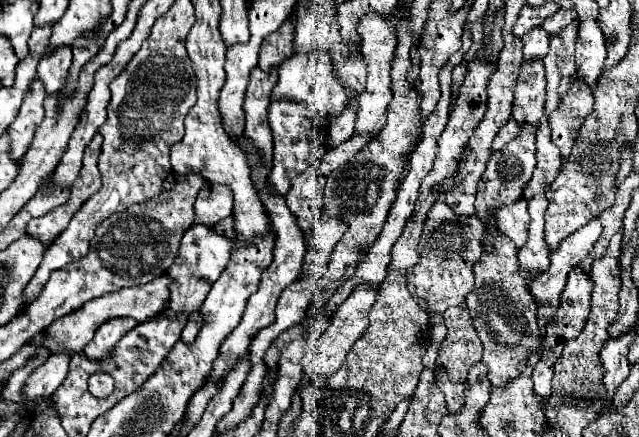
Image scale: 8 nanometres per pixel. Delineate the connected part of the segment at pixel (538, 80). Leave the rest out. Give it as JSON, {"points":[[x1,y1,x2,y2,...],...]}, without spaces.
{"points":[[541,59,521,65,519,83,515,87,513,119,519,123,537,125,543,117,546,101,545,67]]}

